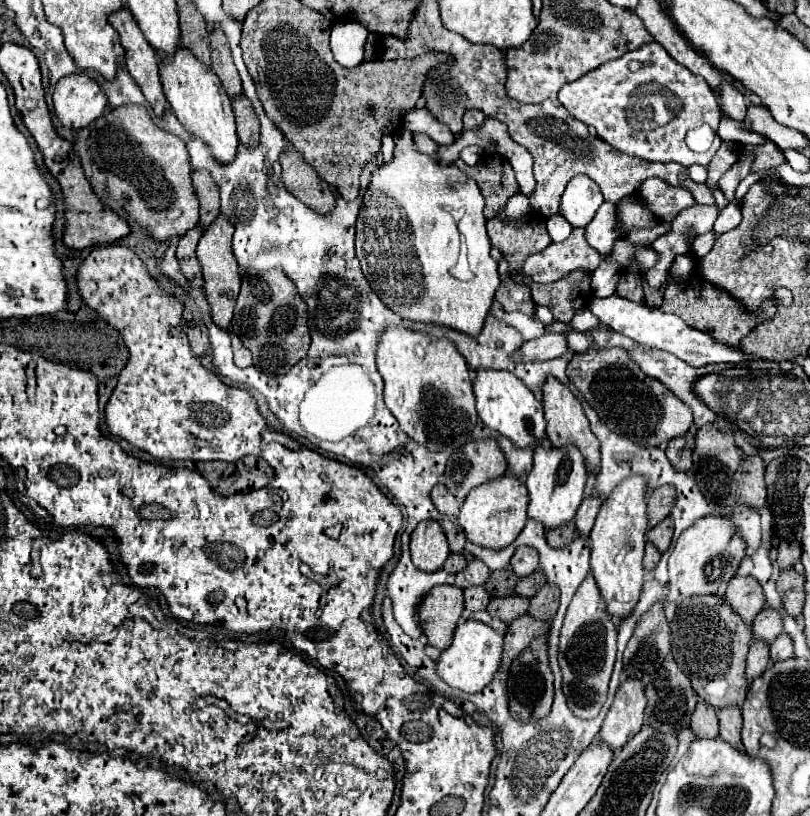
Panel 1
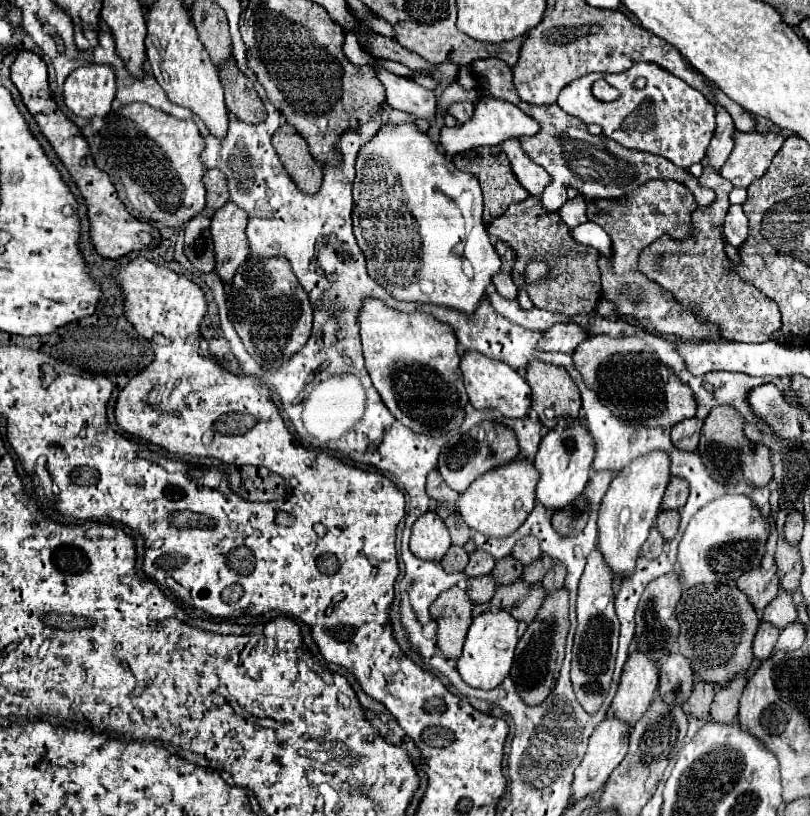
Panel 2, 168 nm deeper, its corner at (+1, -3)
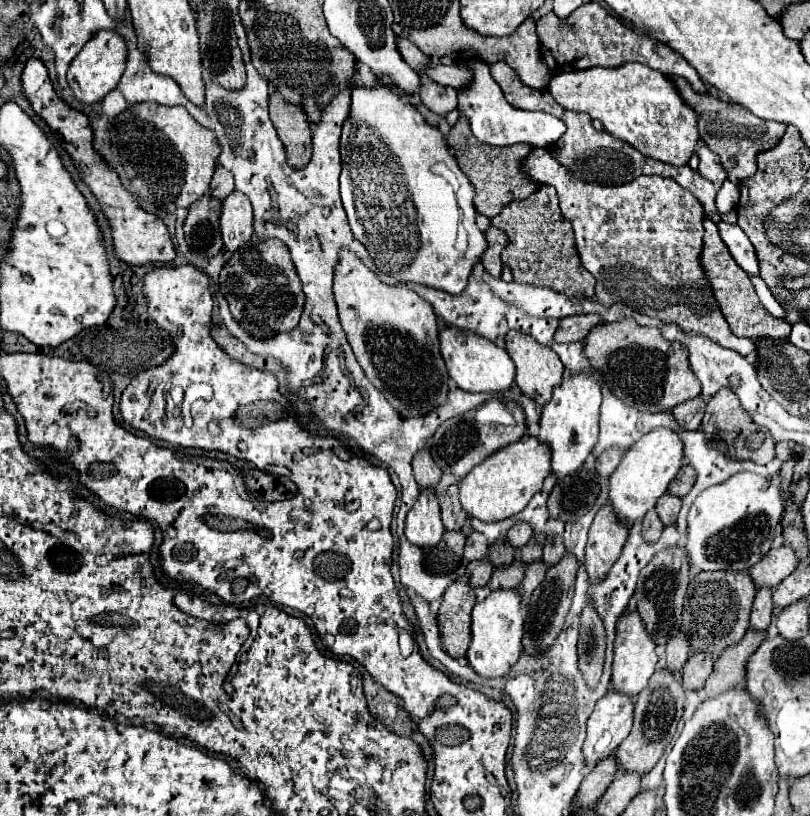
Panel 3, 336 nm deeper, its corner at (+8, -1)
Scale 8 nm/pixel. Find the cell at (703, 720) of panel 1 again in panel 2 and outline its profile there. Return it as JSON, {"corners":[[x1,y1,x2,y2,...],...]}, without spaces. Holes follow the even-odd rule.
{"corners":[[694,681,694,689,688,697,688,707,690,707,690,715,698,717,698,719,708,719,708,711,710,711,710,701,714,697,714,685,706,683,706,681]]}

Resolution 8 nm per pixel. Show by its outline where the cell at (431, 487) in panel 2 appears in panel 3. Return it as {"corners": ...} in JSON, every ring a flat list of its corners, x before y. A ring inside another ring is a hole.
{"corners":[[423,449,419,451,415,457,413,457,413,473,415,473,415,479,417,479,417,485,421,489,435,489,435,485,441,481,443,473,441,469,435,465,435,461,431,459,431,453,429,449]]}

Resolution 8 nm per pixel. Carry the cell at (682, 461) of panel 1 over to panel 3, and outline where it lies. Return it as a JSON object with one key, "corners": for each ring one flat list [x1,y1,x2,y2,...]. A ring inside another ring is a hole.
{"corners":[[695,397,687,403,681,403,679,407,675,407,671,411,679,423,681,429,685,431,697,431,699,425,701,425,701,419,703,419,703,413,705,413,705,401,701,397]]}

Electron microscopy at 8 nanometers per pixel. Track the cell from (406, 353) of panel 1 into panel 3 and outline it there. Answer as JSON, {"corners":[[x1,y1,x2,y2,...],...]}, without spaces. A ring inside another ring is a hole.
{"corners":[[341,251,333,285,339,319,367,379,405,417,421,417,447,403,449,373,439,351,439,325,433,307,409,287,389,287,353,253]]}

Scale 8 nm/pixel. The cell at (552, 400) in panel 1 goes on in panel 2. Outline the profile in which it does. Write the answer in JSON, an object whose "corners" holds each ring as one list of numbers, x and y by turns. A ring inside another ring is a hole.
{"corners":[[534,359,526,367,526,381,532,387,532,409,548,429,562,415,580,415,580,393,566,369]]}

